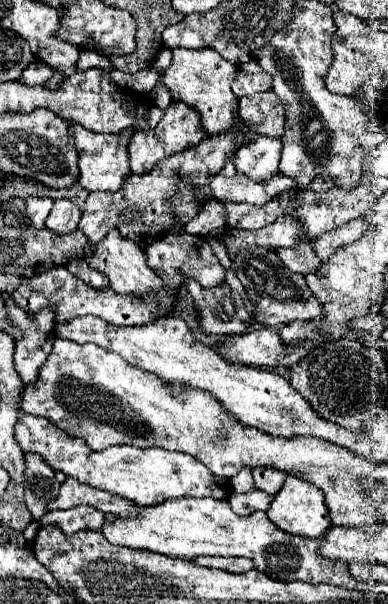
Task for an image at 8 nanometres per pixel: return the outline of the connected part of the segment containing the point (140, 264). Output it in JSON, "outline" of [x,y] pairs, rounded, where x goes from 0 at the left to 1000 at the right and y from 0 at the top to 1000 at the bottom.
{"outline":[[[289,377],[289,381],[273,387],[273,394],[258,397],[258,404],[242,407],[237,421],[222,424],[222,434],[227,434],[237,444],[247,444],[247,447],[258,447],[258,450],[268,450],[268,454],[278,457],[278,464],[284,464],[284,477],[289,477],[294,483],[304,483],[304,487],[330,487],[330,483],[371,487],[371,483],[381,483],[381,480],[397,480],[397,483],[407,487],[407,493],[412,493],[412,507],[418,507],[412,523],[433,523],[433,520],[443,517],[448,493],[433,490],[433,487],[418,480],[418,467],[412,467],[412,460],[381,444],[371,414],[366,414],[351,401],[320,394],[320,391],[304,384],[304,377]]]}

